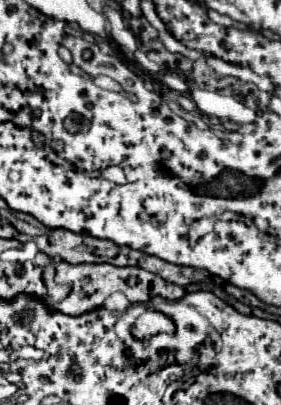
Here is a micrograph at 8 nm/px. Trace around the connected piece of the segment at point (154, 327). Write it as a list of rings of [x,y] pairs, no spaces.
[[[151,303],[146,304],[147,310],[140,315],[134,324],[134,334],[138,338],[148,338],[160,332],[174,333],[174,324],[166,315],[151,308]]]

